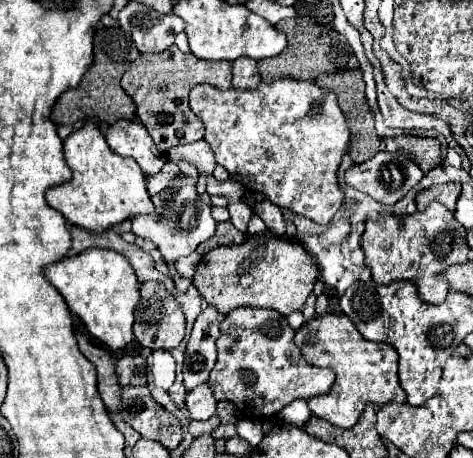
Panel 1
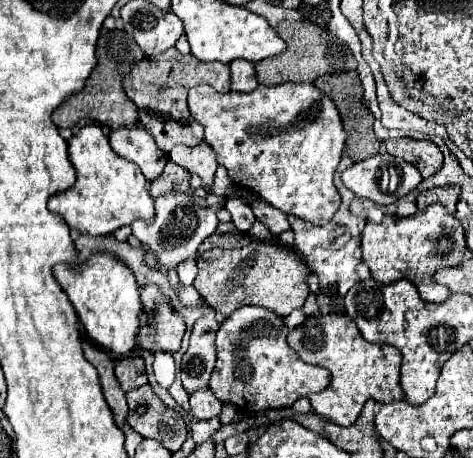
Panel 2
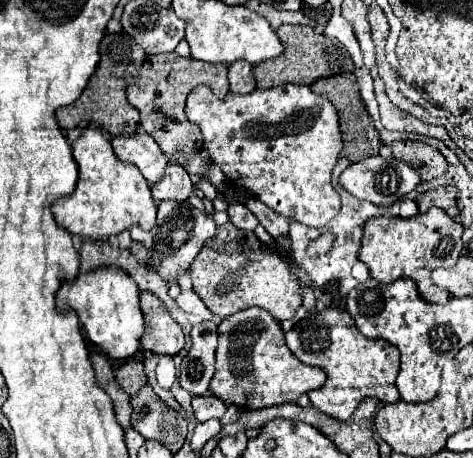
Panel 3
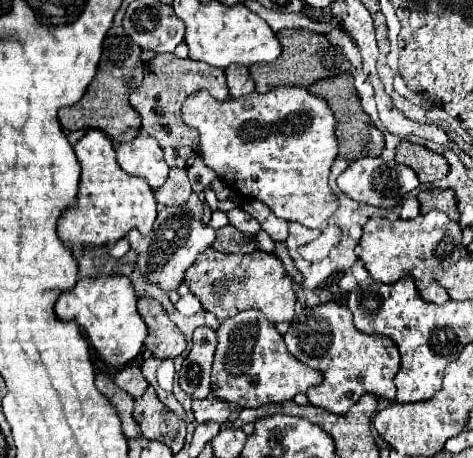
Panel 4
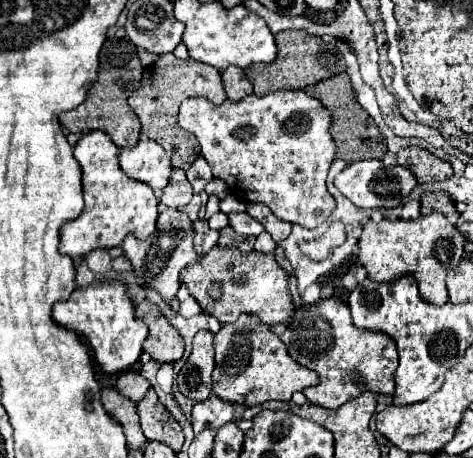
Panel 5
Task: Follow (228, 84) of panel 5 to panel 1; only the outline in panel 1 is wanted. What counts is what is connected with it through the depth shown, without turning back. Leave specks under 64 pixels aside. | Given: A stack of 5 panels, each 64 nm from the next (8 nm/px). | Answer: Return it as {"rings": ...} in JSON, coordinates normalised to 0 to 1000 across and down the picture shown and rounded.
{"rings":[[[503,127],[490,135],[490,188],[512,197],[533,197],[550,183],[550,162],[541,148],[541,135],[524,127]]]}

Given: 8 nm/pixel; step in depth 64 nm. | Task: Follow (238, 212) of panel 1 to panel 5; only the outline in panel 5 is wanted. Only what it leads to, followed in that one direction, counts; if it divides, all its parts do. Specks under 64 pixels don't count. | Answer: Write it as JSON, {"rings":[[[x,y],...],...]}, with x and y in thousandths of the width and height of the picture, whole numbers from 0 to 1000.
{"rings":[[[495,463],[482,467],[482,476],[486,476],[486,493],[503,515],[545,515],[558,502],[558,493],[520,463]]]}

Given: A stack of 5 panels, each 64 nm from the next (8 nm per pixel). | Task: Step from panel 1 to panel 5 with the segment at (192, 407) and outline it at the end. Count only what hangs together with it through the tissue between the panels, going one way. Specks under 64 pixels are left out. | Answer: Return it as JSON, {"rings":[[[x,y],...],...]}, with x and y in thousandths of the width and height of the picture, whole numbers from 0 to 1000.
{"rings":[[[444,865],[440,873],[414,878],[406,891],[406,934],[410,948],[423,948],[436,934],[465,934],[469,926],[495,917],[495,882],[465,873],[461,865]]]}

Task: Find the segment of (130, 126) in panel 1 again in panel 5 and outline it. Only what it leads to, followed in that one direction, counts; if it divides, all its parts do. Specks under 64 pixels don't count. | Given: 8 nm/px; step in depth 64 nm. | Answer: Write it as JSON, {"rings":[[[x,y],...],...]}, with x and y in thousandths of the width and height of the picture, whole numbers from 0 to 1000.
{"rings":[[[300,297],[283,323],[254,328],[254,362],[279,393],[313,402],[330,428],[342,424],[364,376],[364,358],[347,323],[309,297]]]}

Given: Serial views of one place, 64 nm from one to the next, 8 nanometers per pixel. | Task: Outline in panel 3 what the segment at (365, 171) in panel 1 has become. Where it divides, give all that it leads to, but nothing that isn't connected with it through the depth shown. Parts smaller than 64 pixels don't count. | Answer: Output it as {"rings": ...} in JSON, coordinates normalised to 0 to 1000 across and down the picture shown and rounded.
{"rings":[[[782,341],[765,354],[740,358],[715,389],[719,406],[740,419],[744,428],[761,432],[761,437],[778,437],[795,450],[829,450],[833,441],[850,437],[863,419],[871,419],[884,402],[888,402],[888,384],[879,380],[879,371],[871,371],[863,358],[829,345],[829,349],[812,349],[808,341]]]}

